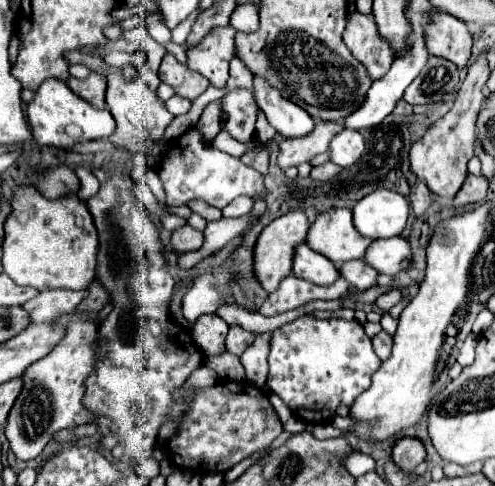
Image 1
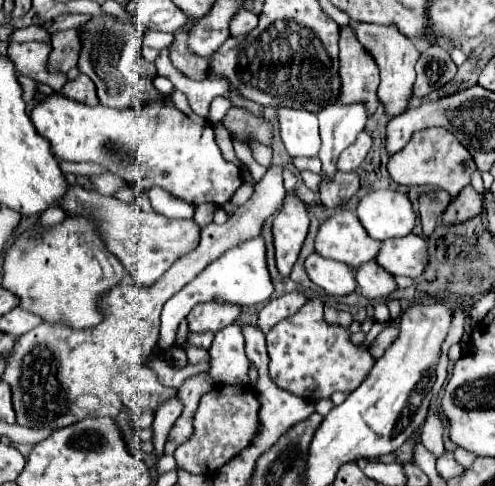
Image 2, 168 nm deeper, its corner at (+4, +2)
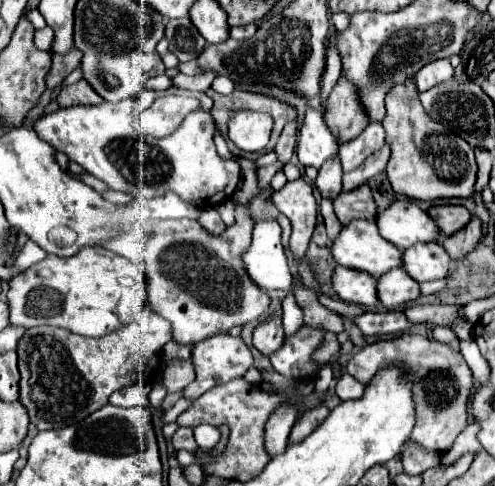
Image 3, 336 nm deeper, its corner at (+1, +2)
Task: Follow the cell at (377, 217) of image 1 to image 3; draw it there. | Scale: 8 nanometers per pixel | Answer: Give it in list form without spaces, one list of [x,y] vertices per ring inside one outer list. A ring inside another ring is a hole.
[[[400,198],[384,210],[378,210],[376,226],[380,236],[392,242],[398,250],[416,242],[438,242],[440,238],[440,230],[436,230],[432,218],[408,198]]]

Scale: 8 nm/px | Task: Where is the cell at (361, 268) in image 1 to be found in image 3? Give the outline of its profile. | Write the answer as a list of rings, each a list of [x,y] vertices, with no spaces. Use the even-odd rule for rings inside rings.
[[[392,268],[380,278],[376,278],[378,302],[388,310],[396,310],[402,304],[420,296],[418,282],[412,280],[402,268]]]

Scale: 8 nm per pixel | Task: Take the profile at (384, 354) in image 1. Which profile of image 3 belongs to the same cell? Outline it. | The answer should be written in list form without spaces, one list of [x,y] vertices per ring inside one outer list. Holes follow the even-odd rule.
[[[402,334],[392,340],[378,340],[358,350],[348,360],[346,372],[358,382],[366,384],[380,366],[386,366],[396,358],[404,358],[410,362],[410,366],[416,366],[416,370],[420,370],[420,378],[416,378],[416,426],[410,434],[410,440],[420,442],[430,450],[448,450],[448,446],[452,446],[456,436],[468,424],[468,398],[474,386],[468,364],[464,362],[462,354],[452,350],[448,344],[440,344],[436,340],[430,342],[430,338],[416,334]]]

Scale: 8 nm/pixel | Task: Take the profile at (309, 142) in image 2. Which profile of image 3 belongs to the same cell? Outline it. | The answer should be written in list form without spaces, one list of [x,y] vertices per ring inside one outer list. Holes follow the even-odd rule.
[[[308,108],[304,122],[298,130],[298,142],[296,142],[296,154],[300,164],[320,168],[324,160],[336,154],[338,146],[334,142],[336,140],[324,122],[322,110]]]

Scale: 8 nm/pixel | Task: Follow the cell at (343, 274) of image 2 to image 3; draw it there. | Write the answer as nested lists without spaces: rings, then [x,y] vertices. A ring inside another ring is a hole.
[[[336,266],[332,272],[332,288],[344,302],[360,304],[366,308],[378,306],[376,280],[360,270],[348,270],[344,266]]]

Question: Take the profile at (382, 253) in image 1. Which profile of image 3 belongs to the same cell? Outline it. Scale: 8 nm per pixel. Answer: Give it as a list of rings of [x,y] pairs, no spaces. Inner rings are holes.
[[[418,242],[402,252],[402,268],[416,282],[440,280],[450,270],[450,256],[436,242]]]

